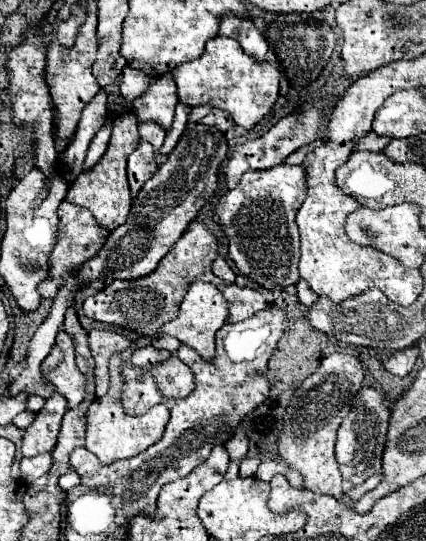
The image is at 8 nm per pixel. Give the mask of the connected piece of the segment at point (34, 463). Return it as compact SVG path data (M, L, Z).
M38 454L38 456L32 456L32 458L22 458L22 462L20 462L22 478L26 482L32 482L32 480L40 478L44 472L48 472L50 466L52 466L50 454Z

